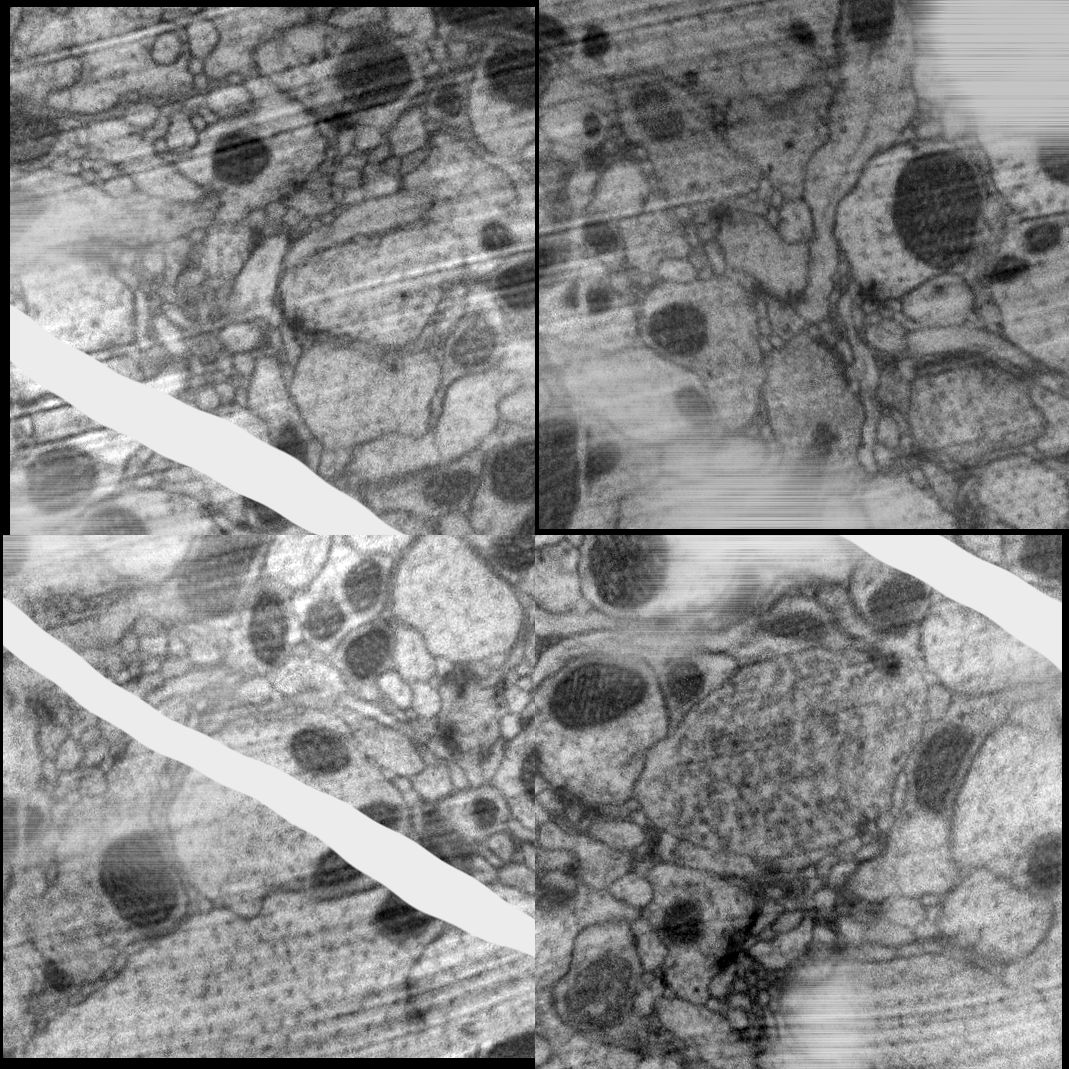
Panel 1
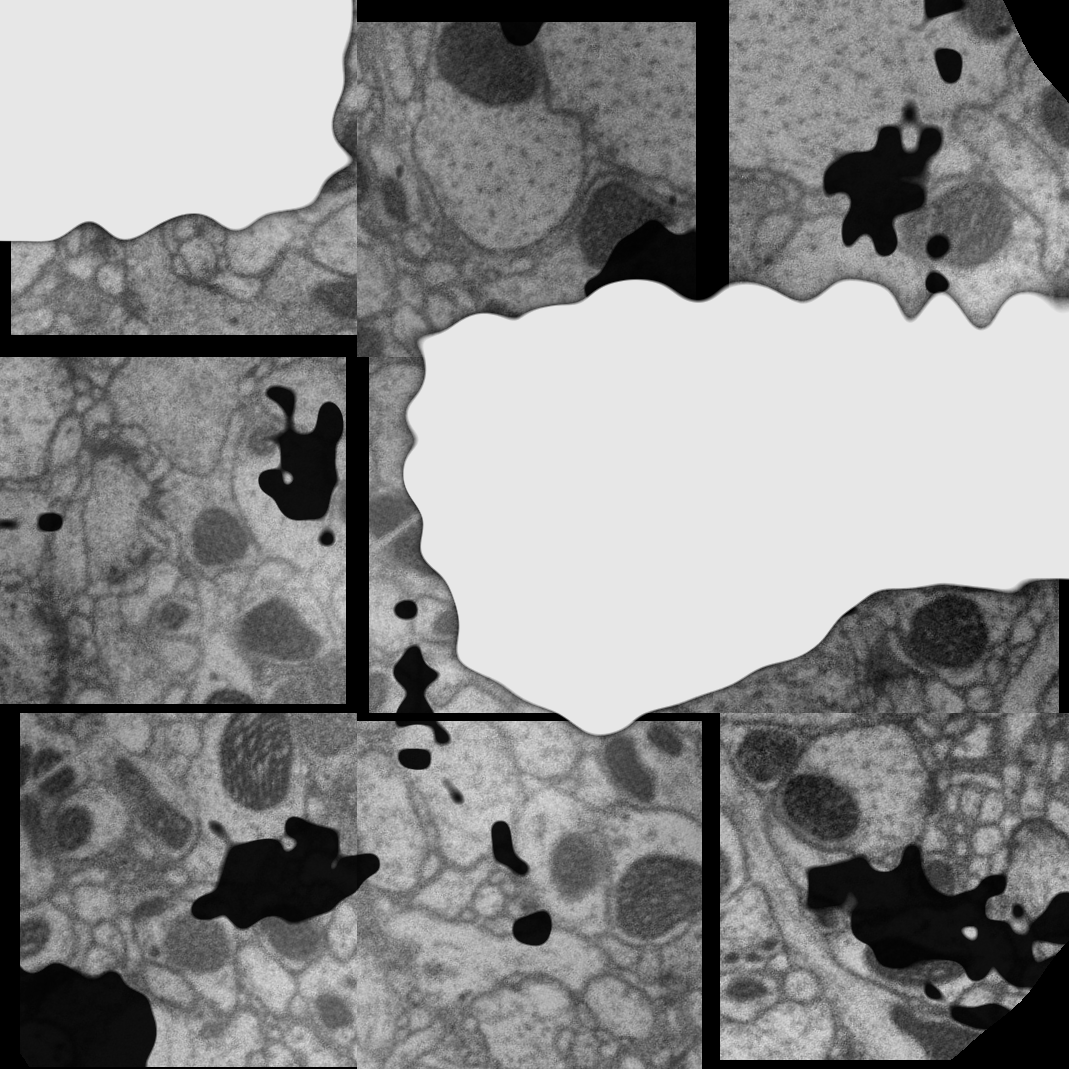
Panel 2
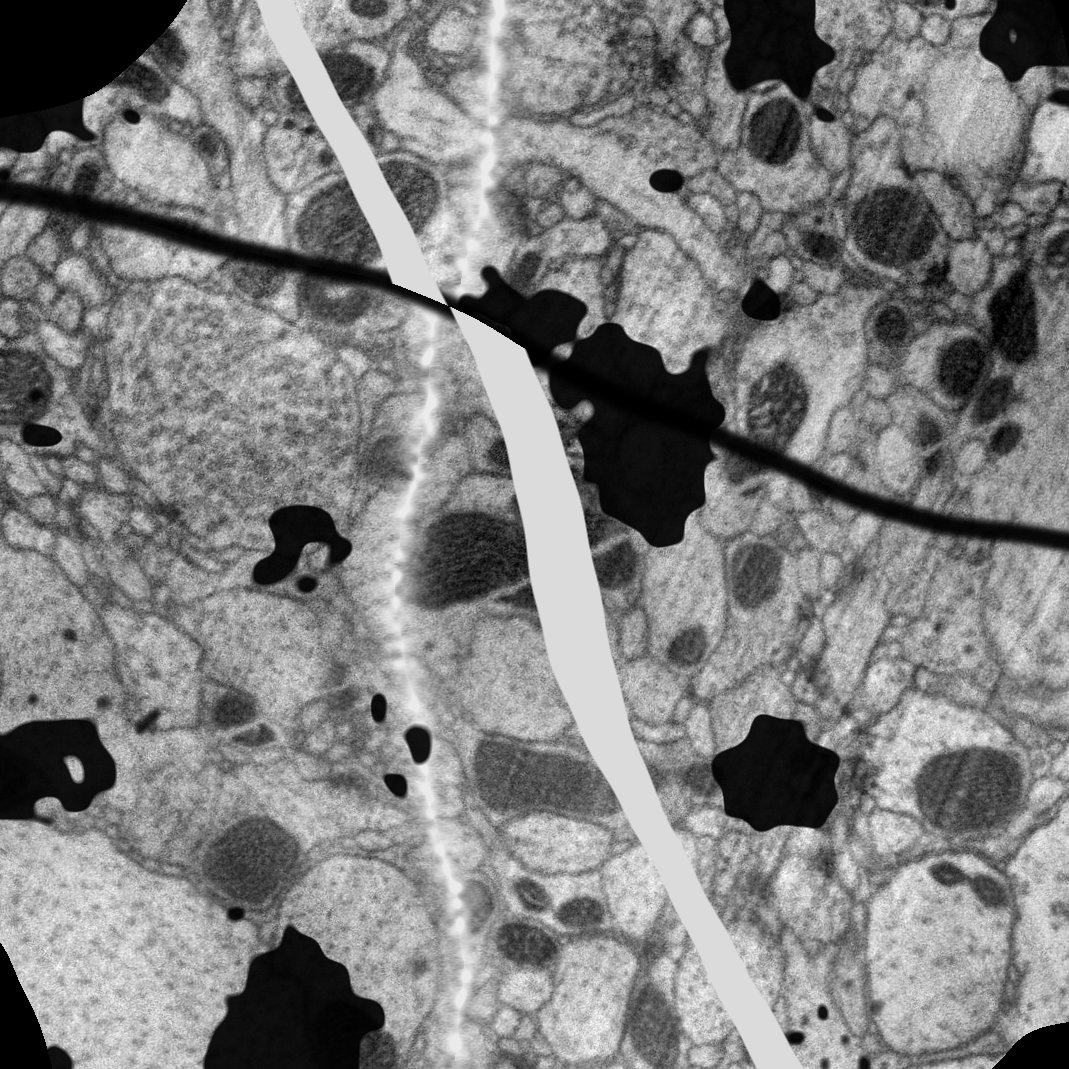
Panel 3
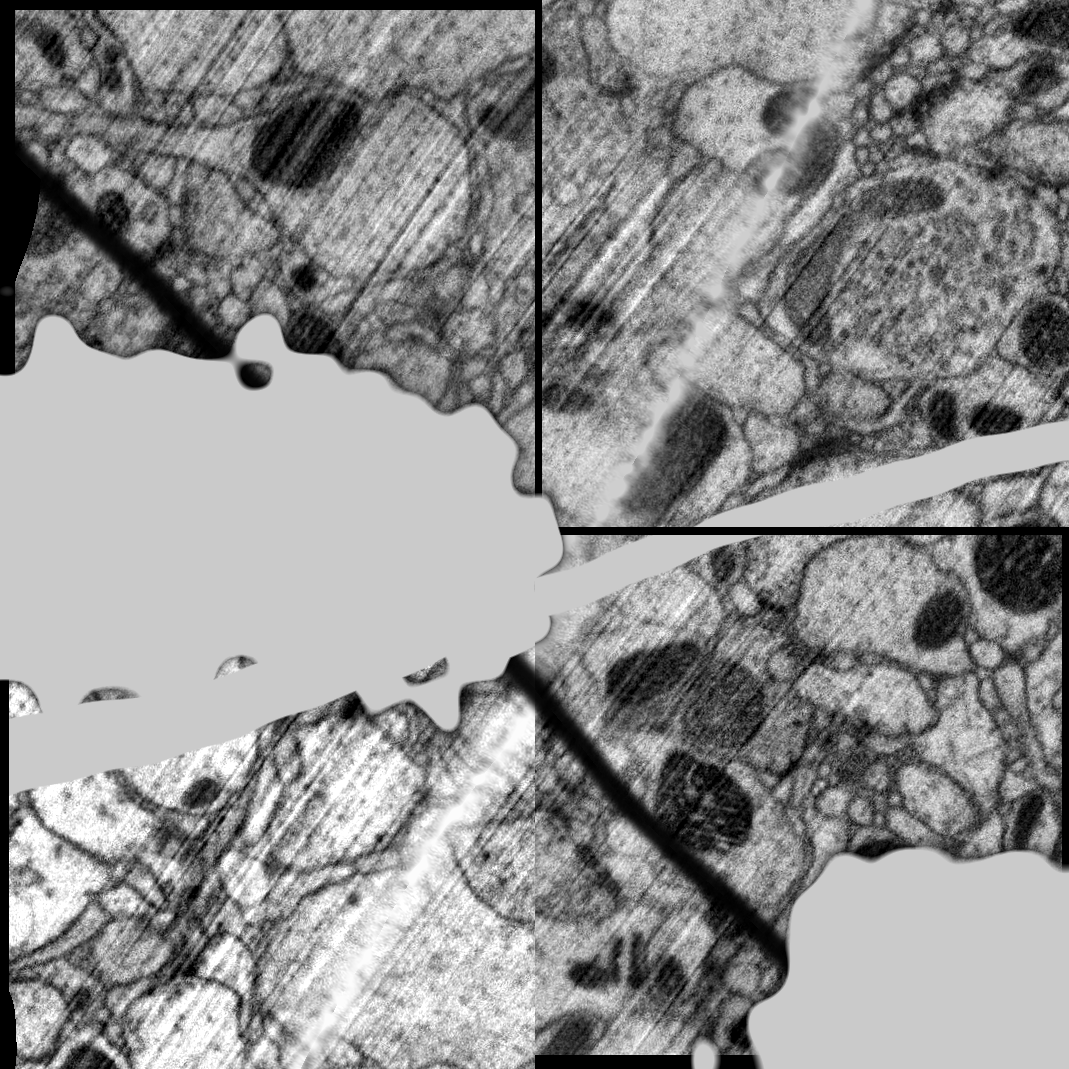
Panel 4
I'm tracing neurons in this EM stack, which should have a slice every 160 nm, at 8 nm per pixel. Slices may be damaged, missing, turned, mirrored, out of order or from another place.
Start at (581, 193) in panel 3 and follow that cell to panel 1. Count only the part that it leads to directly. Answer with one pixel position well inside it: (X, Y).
(234, 338)

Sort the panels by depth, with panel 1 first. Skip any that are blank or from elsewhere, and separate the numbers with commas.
1, 3, 2, 4

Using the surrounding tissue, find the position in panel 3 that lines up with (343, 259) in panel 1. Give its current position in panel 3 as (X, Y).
(709, 275)

